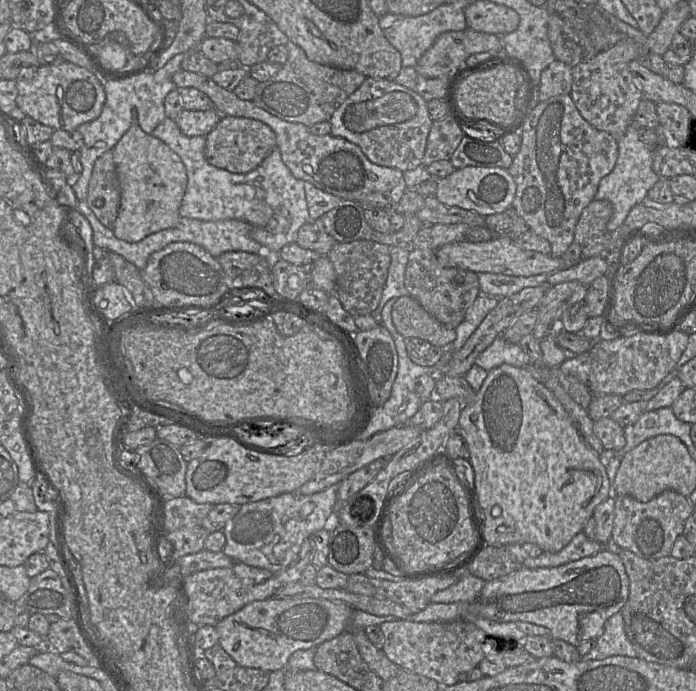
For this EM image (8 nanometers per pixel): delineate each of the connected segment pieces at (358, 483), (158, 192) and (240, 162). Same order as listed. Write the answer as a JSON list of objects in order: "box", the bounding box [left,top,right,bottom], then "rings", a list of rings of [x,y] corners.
[{"box":[334,459,388,514],"rings":[[[377,459],[361,469],[351,473],[347,478],[342,480],[339,483],[334,512],[338,514],[339,510],[345,505],[351,496],[369,484],[383,469],[387,460],[388,459]]]},{"box":[112,126,187,243],"rings":[[[131,126],[113,147],[120,185],[120,206],[112,229],[116,238],[136,243],[155,232],[175,227],[187,188],[187,172],[180,157],[162,140]]]},{"box":[205,116,276,173],"rings":[[[222,116],[214,129],[206,135],[205,157],[215,167],[233,173],[248,173],[257,168],[276,147],[276,134],[267,124],[245,117]]]}]

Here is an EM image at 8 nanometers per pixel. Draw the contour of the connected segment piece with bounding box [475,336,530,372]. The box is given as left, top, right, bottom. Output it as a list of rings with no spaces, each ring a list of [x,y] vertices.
[[[499,336],[479,354],[475,364],[488,372],[502,364],[524,368],[530,364],[530,359],[519,344],[510,343]]]

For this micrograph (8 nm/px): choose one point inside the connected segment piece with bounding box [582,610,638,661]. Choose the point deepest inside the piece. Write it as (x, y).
(613, 641)

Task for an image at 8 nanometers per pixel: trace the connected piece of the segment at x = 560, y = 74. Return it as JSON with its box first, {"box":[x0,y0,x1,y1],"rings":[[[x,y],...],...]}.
{"box":[539,59,573,102],"rings":[[[555,59],[541,73],[539,102],[553,96],[570,94],[573,83],[573,67]]]}

